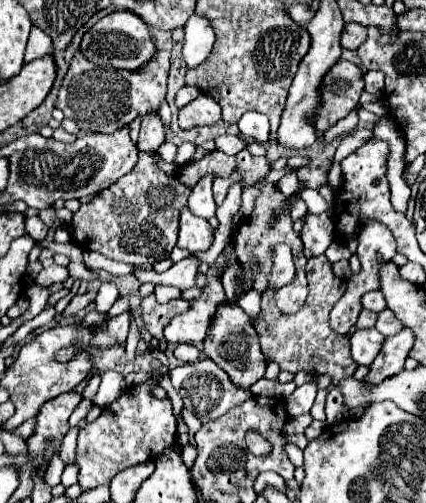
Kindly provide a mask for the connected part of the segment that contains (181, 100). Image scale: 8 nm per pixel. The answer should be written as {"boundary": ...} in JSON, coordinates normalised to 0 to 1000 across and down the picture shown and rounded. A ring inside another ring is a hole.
{"boundary":[[[434,169],[430,177],[420,177],[420,185],[415,185],[415,193],[411,193],[411,209],[425,217],[425,213],[434,213],[439,205],[448,205],[453,197],[462,197],[467,189],[472,189],[472,181],[467,181],[462,173]]]}

